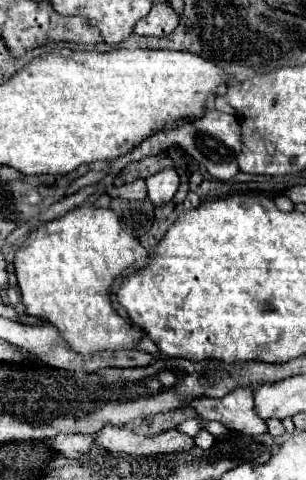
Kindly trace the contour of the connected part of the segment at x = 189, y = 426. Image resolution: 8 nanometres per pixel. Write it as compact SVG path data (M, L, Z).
M196 416L196 418L190 418L190 420L186 420L184 424L180 424L176 430L178 430L178 432L182 432L182 434L188 434L188 436L192 436L192 438L194 438L194 436L196 436L202 428L204 428L202 418L198 418L198 416Z

